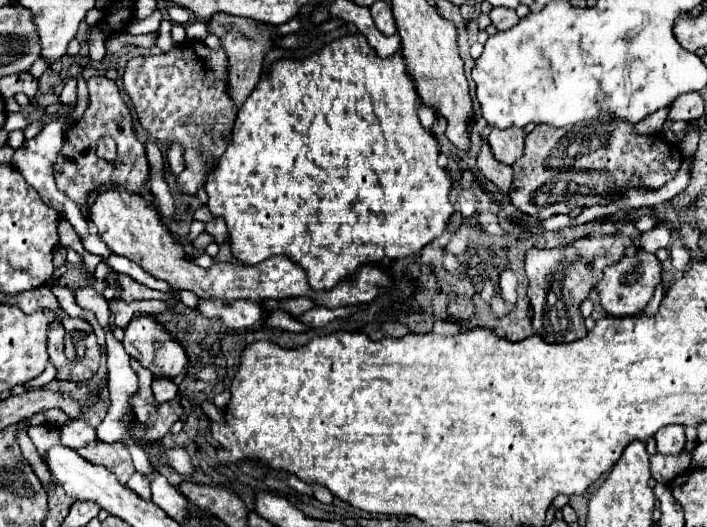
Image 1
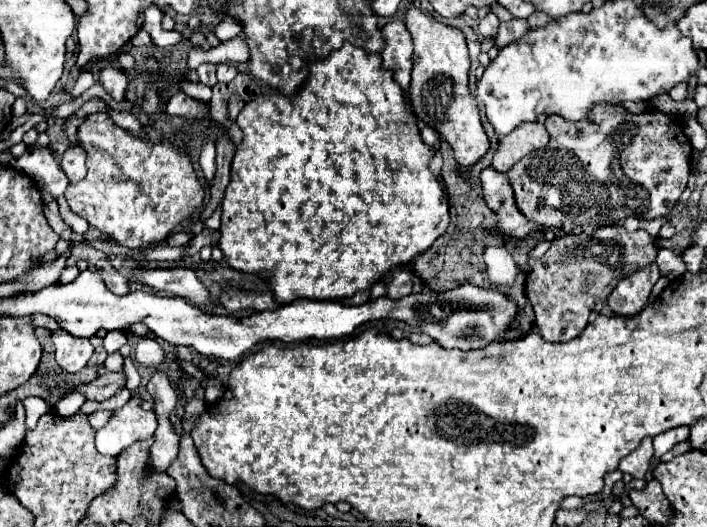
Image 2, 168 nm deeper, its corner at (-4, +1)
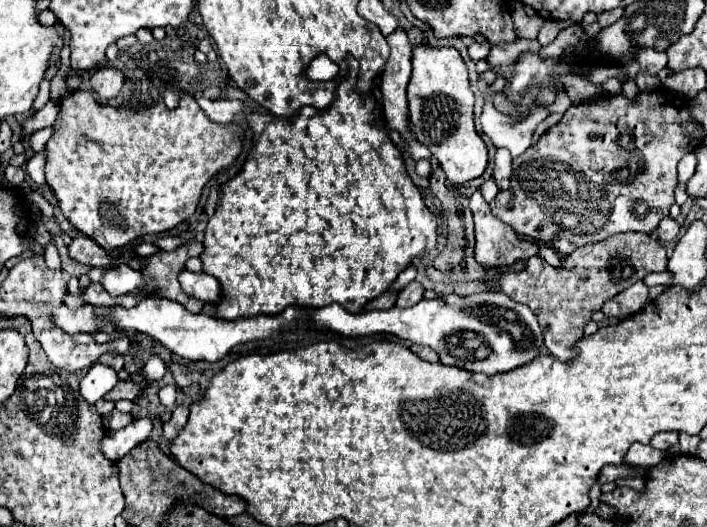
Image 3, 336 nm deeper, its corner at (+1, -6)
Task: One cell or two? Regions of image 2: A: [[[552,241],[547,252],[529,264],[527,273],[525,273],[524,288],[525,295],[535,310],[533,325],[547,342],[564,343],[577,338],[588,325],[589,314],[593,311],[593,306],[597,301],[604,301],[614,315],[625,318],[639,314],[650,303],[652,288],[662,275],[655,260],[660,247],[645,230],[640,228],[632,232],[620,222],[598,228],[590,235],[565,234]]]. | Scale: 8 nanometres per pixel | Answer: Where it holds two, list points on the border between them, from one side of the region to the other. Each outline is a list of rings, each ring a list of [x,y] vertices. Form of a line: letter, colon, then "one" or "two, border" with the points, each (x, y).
A: two, border (654, 260), (643, 264), (632, 273), (620, 278), (605, 301)

